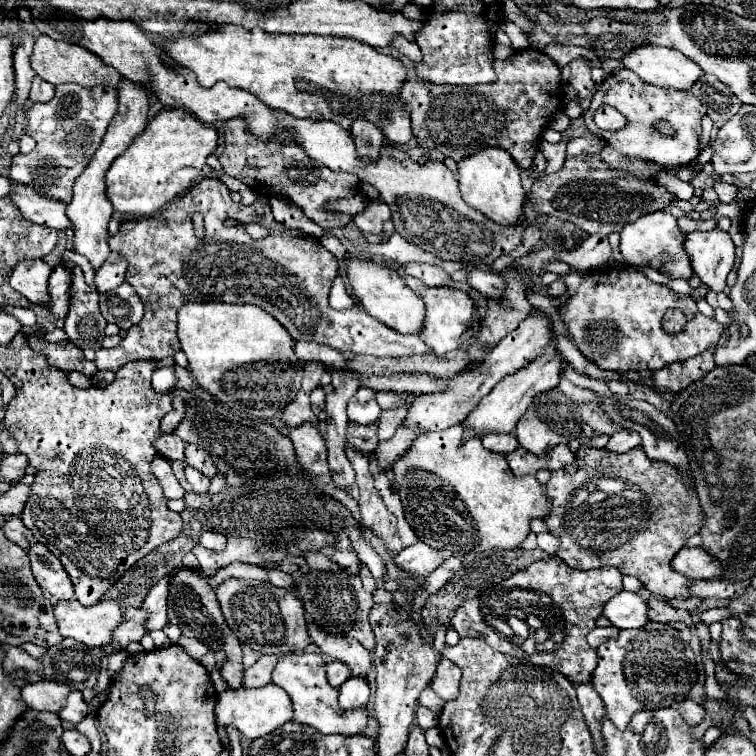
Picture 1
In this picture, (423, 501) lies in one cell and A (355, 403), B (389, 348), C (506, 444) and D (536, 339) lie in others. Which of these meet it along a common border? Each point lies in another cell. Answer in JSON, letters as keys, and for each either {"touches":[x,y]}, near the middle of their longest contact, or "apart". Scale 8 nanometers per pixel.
{"A":"apart","B":"apart","C":{"touches":[489,449]},"D":{"touches":[417,438]}}

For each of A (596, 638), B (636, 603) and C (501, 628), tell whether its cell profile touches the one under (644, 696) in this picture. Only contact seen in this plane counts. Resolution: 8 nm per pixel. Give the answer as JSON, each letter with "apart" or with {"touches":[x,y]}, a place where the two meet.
{"A":{"touches":[609,639]},"B":{"touches":[635,627]},"C":{"touches":[595,665]}}

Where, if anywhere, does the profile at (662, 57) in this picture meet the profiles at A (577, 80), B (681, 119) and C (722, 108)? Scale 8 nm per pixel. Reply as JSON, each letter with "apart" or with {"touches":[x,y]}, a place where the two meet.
{"A":"apart","B":{"touches":[652,84]},"C":{"touches":[694,84]}}

